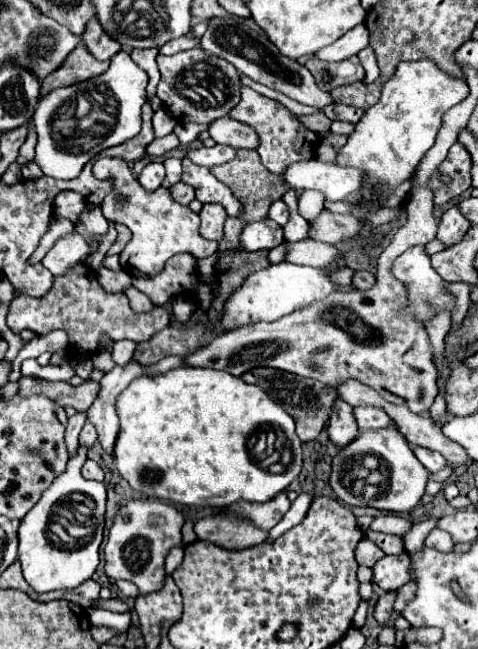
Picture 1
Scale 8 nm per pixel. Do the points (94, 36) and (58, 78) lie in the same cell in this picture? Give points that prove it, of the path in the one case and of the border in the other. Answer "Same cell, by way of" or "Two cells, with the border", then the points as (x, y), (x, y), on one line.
Two cells, with the border (82, 42), (85, 44), (87, 51), (89, 51), (89, 53), (91, 53), (91, 55), (93, 55), (95, 59), (98, 59), (99, 61), (110, 60)

